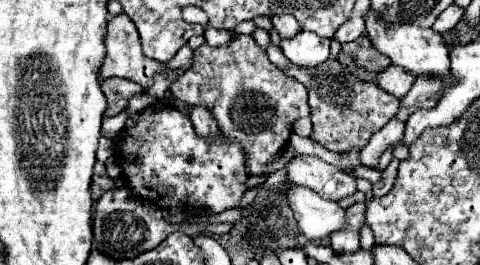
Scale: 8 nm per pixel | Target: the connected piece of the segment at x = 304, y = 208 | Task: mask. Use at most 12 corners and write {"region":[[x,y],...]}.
{"region":[[287,183],[299,231],[317,241],[345,227],[345,209]]}

